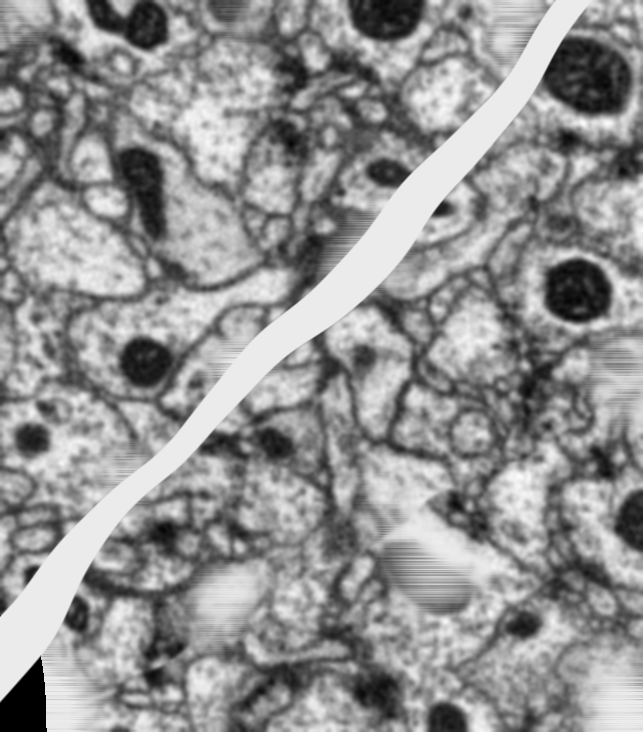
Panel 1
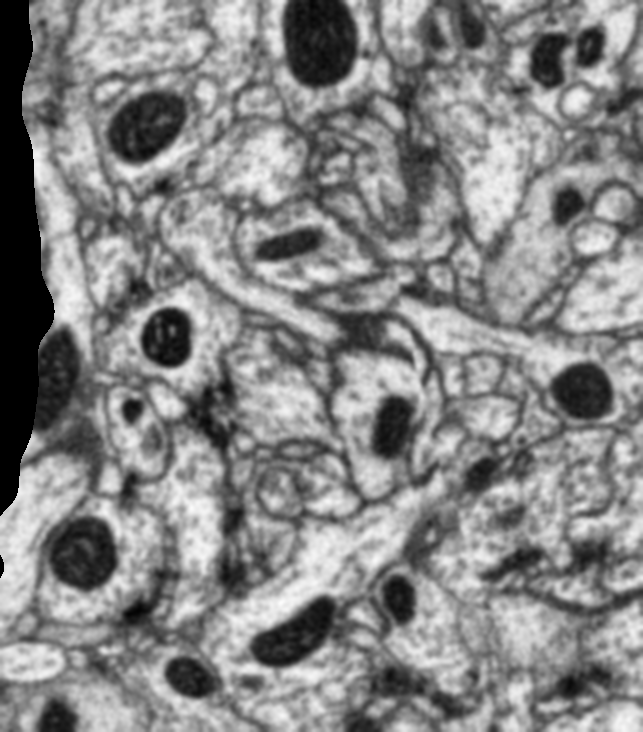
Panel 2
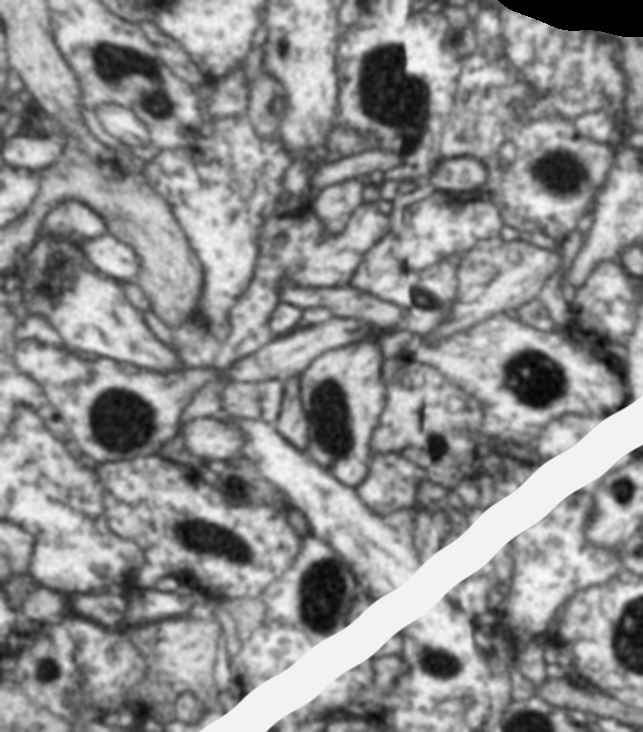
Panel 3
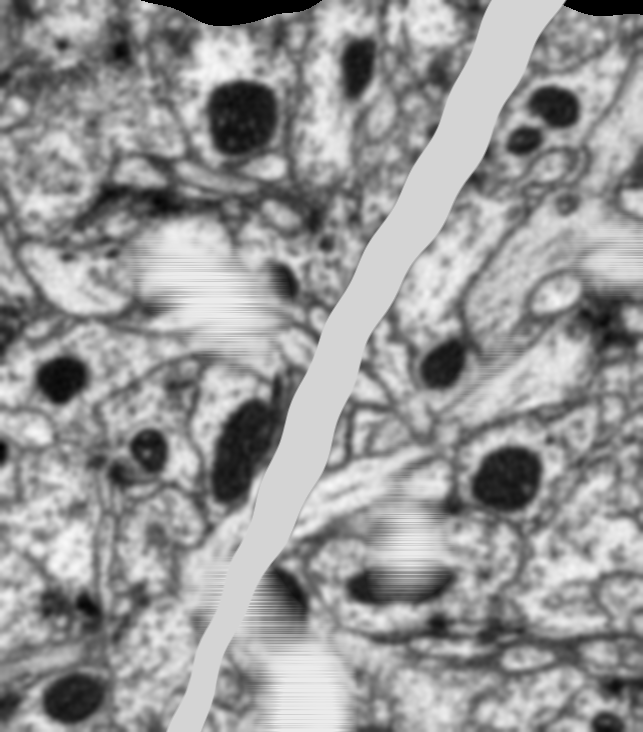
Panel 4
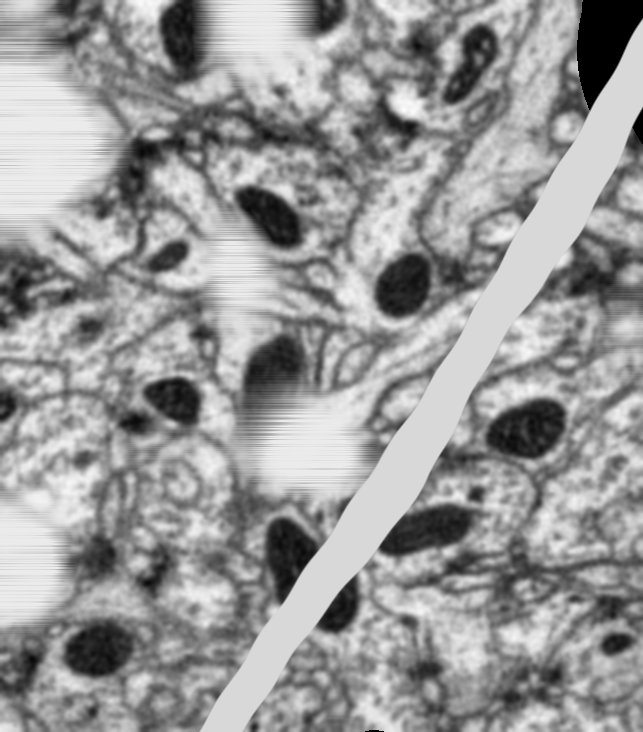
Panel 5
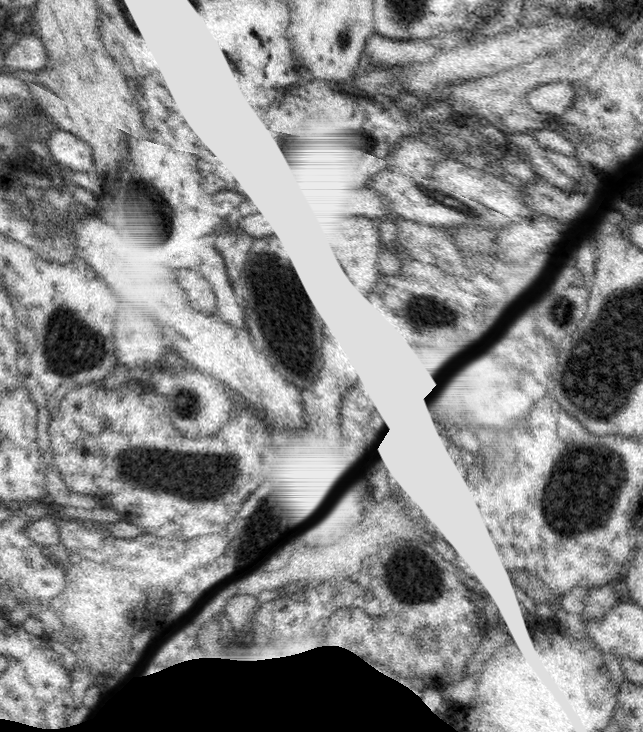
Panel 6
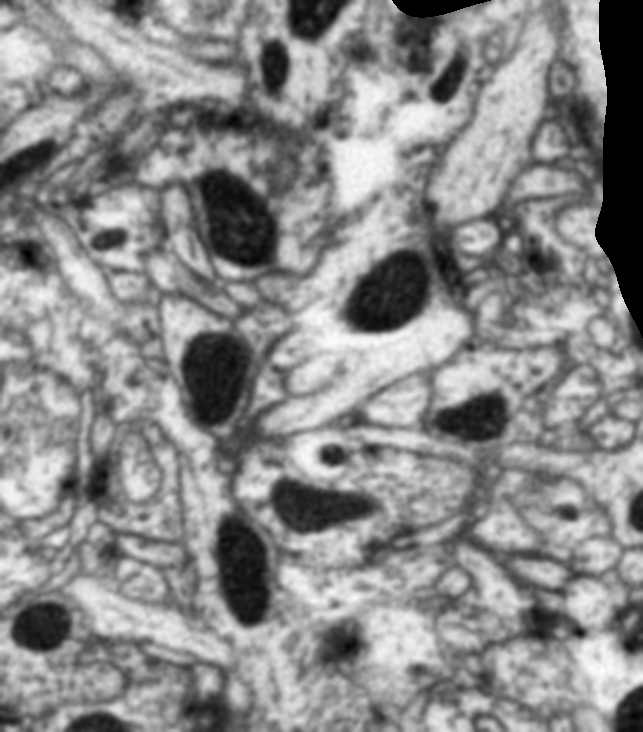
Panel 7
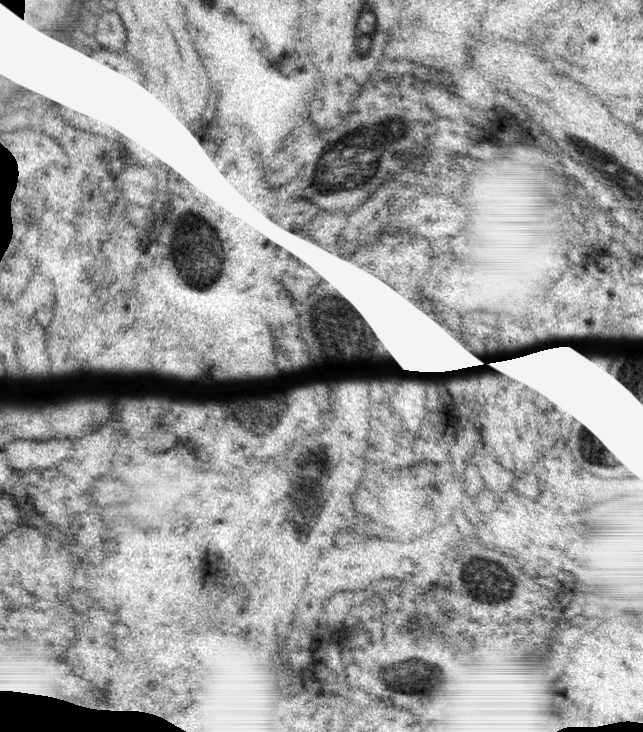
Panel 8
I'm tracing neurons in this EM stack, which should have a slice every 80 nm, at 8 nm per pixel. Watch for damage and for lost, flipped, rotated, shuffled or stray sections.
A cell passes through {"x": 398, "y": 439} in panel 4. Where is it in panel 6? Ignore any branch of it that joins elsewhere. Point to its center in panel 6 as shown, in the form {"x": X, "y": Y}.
{"x": 196, "y": 293}

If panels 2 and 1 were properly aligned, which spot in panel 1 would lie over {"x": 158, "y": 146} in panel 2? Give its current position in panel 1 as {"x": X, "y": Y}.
{"x": 574, "y": 98}

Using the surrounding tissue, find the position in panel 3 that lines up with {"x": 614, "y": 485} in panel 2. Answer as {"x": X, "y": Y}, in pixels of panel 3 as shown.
{"x": 99, "y": 514}

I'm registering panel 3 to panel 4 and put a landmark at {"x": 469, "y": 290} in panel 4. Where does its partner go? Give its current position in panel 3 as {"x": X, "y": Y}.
{"x": 194, "y": 260}

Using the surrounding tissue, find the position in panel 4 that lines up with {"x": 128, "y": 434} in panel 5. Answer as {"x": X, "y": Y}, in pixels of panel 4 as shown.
{"x": 112, "y": 488}

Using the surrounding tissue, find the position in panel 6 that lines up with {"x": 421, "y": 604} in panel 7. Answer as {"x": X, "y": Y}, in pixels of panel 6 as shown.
{"x": 76, "y": 569}

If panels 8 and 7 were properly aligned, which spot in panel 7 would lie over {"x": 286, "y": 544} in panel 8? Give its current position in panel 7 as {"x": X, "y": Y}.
{"x": 265, "y": 631}

